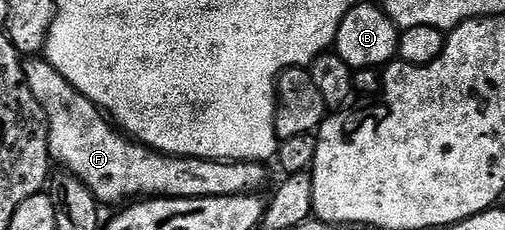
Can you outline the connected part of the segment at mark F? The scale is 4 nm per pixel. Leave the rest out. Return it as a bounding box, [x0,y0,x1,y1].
[24,57,268,205]

